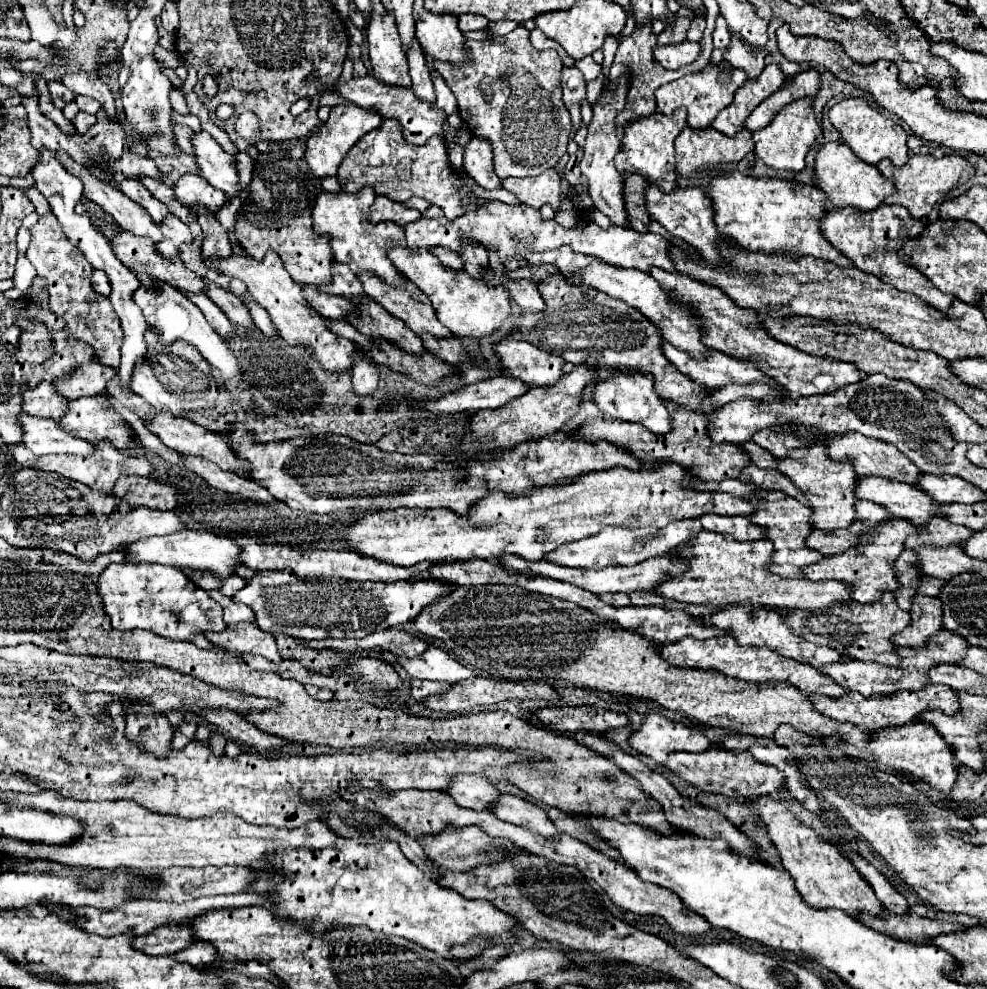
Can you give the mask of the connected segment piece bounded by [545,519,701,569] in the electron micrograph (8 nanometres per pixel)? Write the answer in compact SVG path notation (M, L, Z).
M685 519L685 521L673 521L665 529L627 529L627 527L605 527L601 533L585 537L581 541L561 545L553 553L545 557L545 561L563 565L563 567L579 567L579 569L603 569L603 567L615 567L615 565L637 565L645 559L659 557L665 553L671 553L677 549L679 543L687 541L691 535L701 531L699 519Z

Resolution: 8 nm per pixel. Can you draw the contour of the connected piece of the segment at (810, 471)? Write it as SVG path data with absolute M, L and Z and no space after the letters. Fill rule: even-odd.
M811 445L809 449L793 449L787 457L777 459L777 471L791 479L791 483L807 497L811 507L813 529L839 529L849 527L855 519L855 483L857 473L849 461L833 461L827 457L825 445Z

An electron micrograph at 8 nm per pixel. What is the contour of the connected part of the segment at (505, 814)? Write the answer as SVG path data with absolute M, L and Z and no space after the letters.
M501 795L497 799L497 805L493 805L493 809L489 809L489 811L501 821L509 821L509 823L525 827L533 833L541 833L545 837L557 835L555 825L549 821L545 811L529 801L519 799L519 797Z

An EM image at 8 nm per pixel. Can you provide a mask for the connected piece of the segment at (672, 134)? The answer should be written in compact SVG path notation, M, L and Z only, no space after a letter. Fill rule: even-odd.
M677 109L677 113L671 113L671 115L655 113L653 117L639 117L637 121L629 121L623 127L625 133L623 133L623 139L621 139L621 153L619 153L621 163L617 159L617 171L619 173L643 175L649 183L659 185L665 193L669 193L677 183L673 141L685 125L687 125L685 109Z

